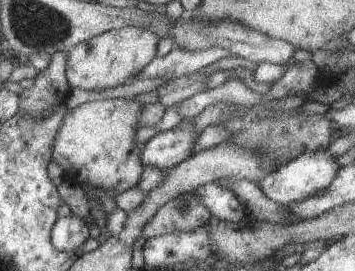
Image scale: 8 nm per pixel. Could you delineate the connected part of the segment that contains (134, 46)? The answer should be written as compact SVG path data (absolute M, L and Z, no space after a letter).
M128 25L111 29L104 34L92 37L86 42L77 44L67 52L66 78L72 88L83 90L113 90L117 86L132 83L141 70L156 58L160 39L151 28Z

